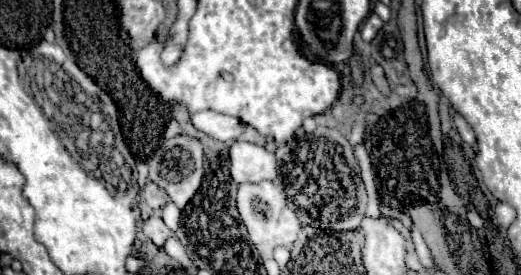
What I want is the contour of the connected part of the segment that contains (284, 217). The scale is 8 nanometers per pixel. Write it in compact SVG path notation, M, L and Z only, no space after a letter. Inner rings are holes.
M272 181L242 183L238 187L238 211L240 211L240 217L242 217L244 225L248 227L250 241L254 243L260 259L272 257L272 249L276 245L290 247L290 243L298 237L300 221L296 217L296 213L288 207L284 189L276 183L272 183Z

